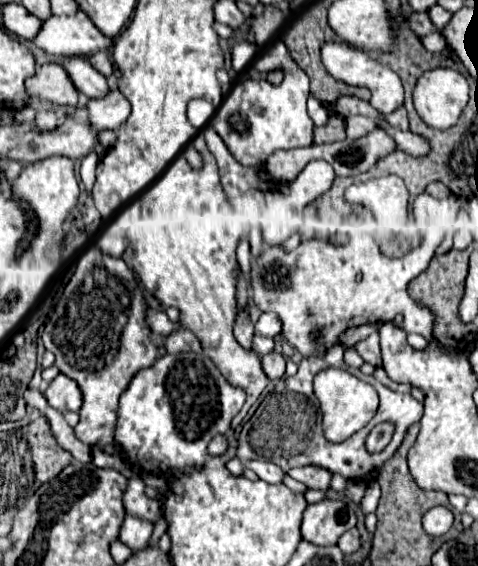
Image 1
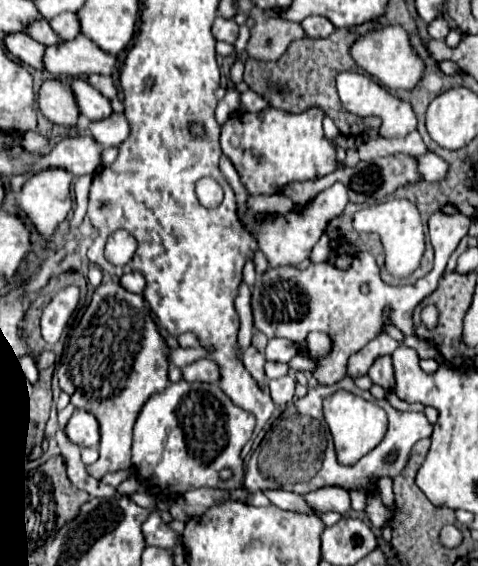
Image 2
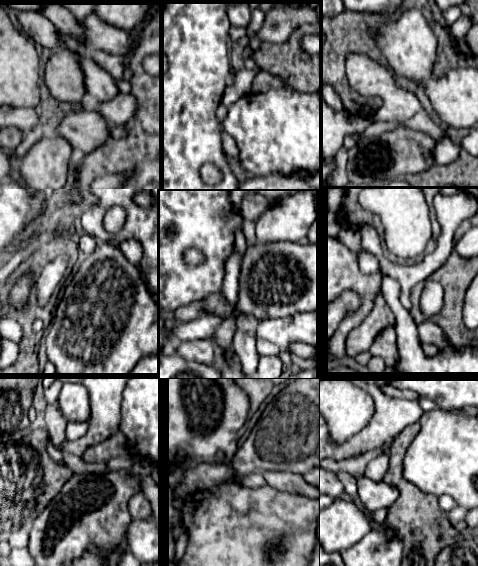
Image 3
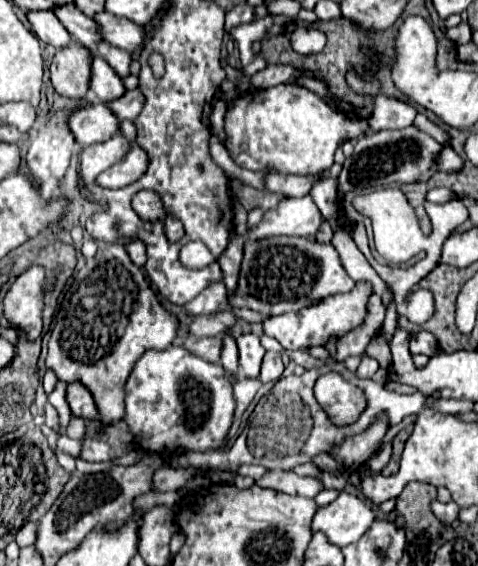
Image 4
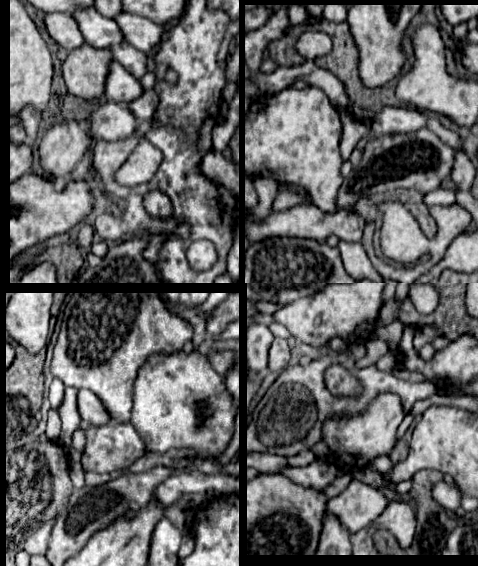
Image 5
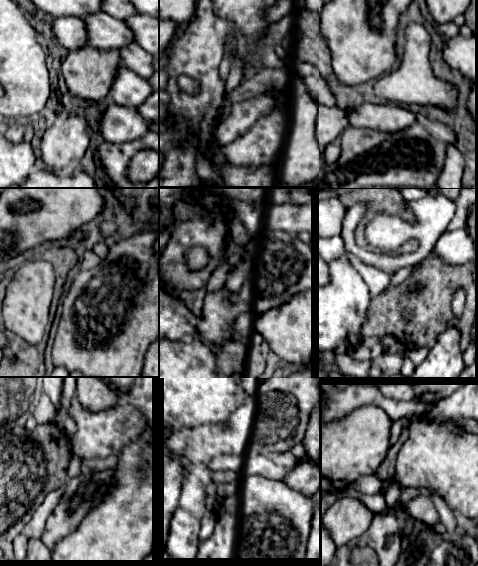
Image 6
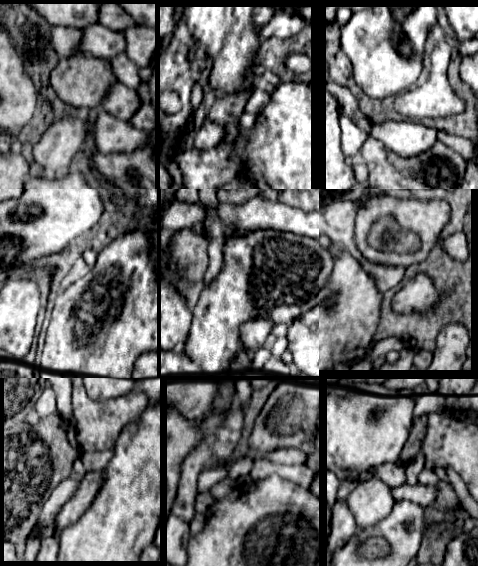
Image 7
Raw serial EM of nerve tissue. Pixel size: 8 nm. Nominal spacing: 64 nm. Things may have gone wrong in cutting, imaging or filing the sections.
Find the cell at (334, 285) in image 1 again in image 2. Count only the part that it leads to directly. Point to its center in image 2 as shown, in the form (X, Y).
(288, 302)

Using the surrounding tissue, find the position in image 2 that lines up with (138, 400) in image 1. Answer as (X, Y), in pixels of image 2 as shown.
(150, 431)

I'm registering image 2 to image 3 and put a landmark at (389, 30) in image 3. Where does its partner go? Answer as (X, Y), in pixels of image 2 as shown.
(382, 51)

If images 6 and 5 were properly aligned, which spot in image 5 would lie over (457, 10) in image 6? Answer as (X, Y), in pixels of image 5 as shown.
(473, 15)

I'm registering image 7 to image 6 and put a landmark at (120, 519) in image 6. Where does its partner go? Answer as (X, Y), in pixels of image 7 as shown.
(121, 512)

